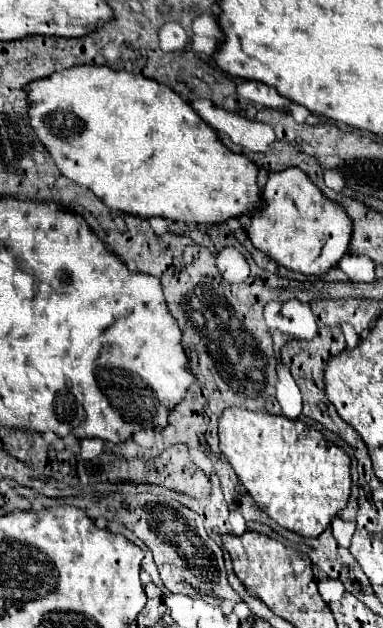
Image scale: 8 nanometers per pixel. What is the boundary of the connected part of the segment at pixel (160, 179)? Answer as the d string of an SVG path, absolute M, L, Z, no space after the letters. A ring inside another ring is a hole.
M82 65L82 67L72 67L72 69L66 69L66 71L54 73L50 77L32 81L32 83L28 83L24 87L24 91L28 95L30 125L36 131L38 141L52 155L56 167L70 181L74 181L74 183L78 183L82 187L88 187L98 199L104 201L106 207L110 207L114 211L124 211L124 213L130 213L130 215L136 215L136 217L144 217L144 219L164 217L164 219L182 221L182 223L204 223L204 225L210 225L210 223L222 223L222 221L226 221L230 217L246 215L260 203L260 189L256 185L256 175L258 175L256 165L246 155L238 155L238 153L228 151L222 145L222 141L218 139L216 131L212 127L206 127L206 123L194 113L194 109L190 109L186 99L182 99L170 87L166 87L166 85L154 81L154 79L148 79L148 77L142 77L142 75L136 75L136 73L116 73L116 71L112 71L110 67L104 67L104 65L100 65L100 67L98 65Z

